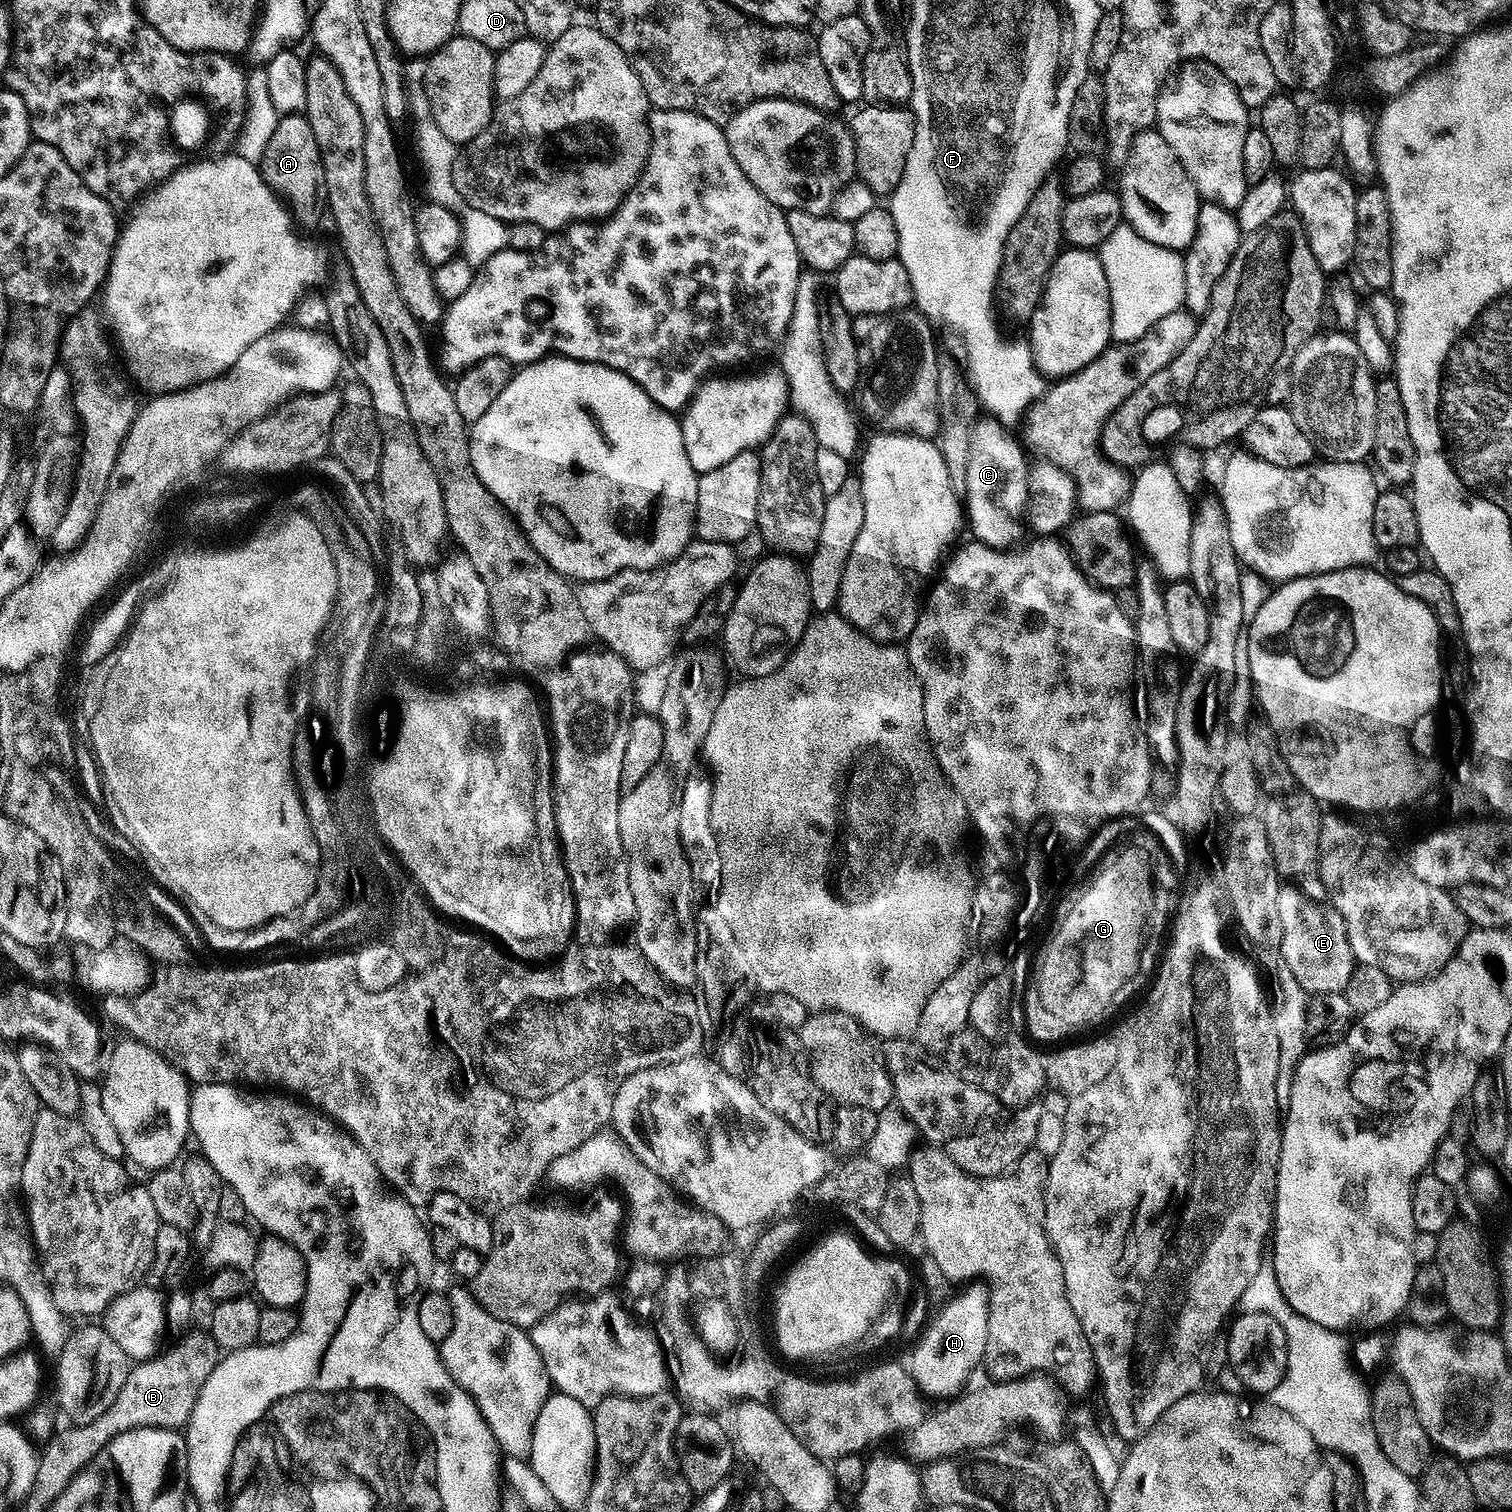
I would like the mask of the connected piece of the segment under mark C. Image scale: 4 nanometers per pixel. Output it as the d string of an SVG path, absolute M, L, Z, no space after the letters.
M984 416L976 420L968 442L966 482L962 491L966 520L973 537L996 549L1011 549L1020 542L1028 502L1030 462L1026 460L1021 441L1007 432L1007 427L995 417Z

